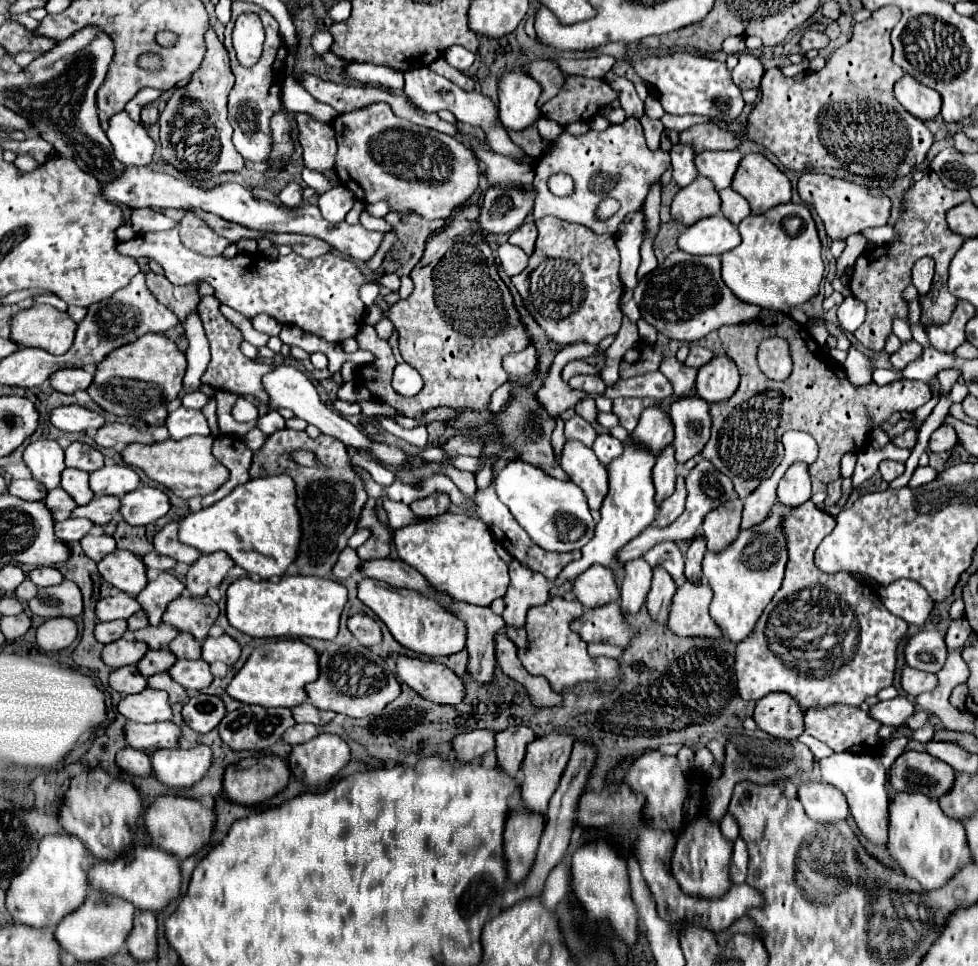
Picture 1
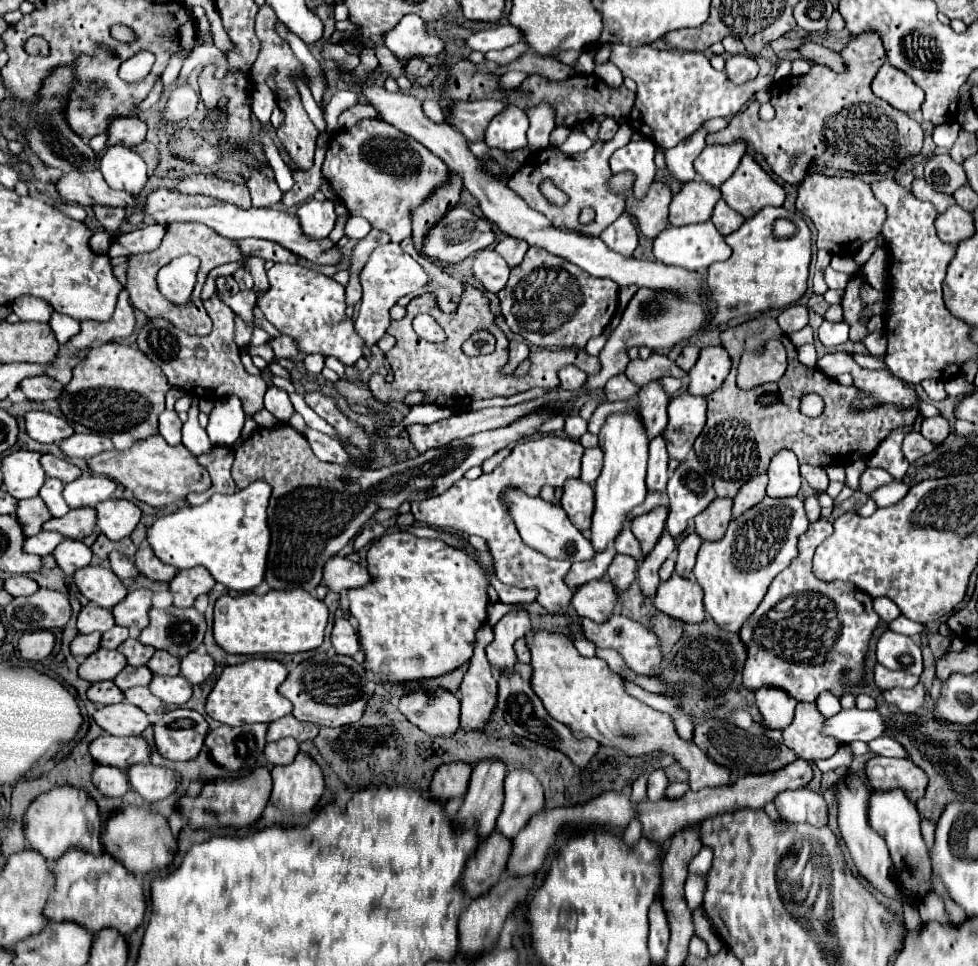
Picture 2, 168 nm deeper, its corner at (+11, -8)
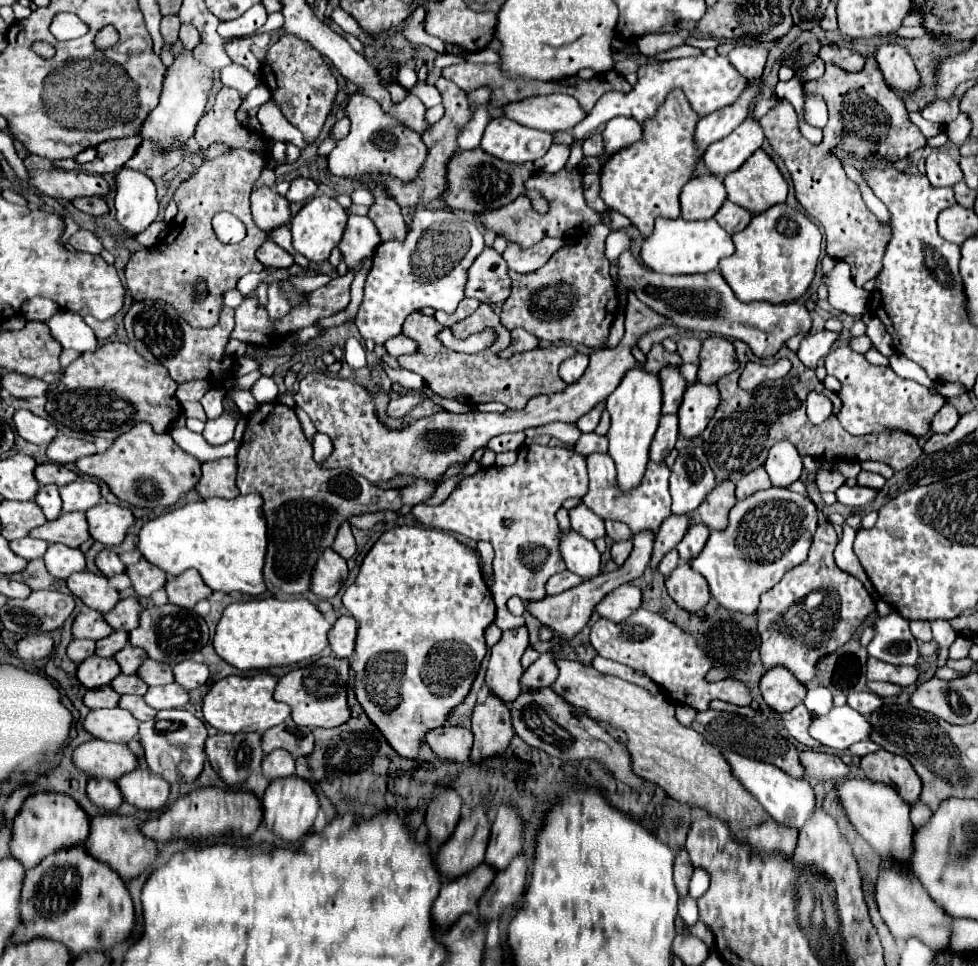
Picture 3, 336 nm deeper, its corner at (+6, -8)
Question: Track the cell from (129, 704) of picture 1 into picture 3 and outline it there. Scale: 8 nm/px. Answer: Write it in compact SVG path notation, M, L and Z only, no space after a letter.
M122 708L110 710L90 710L90 714L82 722L84 730L98 740L128 744L138 734L138 722Z

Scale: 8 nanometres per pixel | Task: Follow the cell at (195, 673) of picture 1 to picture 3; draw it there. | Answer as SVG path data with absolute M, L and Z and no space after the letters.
M168 684L168 686L160 686L160 688L148 688L148 692L144 694L144 702L154 710L184 708L188 704L188 692L176 684Z

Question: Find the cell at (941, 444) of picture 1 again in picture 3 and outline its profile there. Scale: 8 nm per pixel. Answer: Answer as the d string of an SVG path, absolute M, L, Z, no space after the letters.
M944 404L942 410L936 412L936 416L932 420L932 432L950 432L956 426L958 418L960 416L958 416L956 408L950 404Z

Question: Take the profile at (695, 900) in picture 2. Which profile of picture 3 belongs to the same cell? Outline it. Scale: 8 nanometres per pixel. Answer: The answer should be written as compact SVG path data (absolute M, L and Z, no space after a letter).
M682 896L678 900L678 914L684 918L684 922L688 926L696 924L698 922L698 906L696 906L696 900L692 896Z

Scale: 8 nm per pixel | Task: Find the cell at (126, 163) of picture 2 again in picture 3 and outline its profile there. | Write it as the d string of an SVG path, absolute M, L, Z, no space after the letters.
M120 168L116 172L116 222L126 236L144 232L158 216L156 186L144 174Z

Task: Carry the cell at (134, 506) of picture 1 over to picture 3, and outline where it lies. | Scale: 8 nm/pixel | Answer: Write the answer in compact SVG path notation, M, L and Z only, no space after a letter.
M102 502L86 510L86 522L90 536L96 542L102 542L104 546L116 546L124 540L126 530L134 522L134 516L130 508Z

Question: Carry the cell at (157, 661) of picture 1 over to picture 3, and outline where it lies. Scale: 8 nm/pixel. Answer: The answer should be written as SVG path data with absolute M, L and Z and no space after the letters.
M120 674L118 678L114 678L114 682L110 684L118 694L138 694L138 696L142 696L146 690L148 690L148 686L144 686L144 682L140 682L138 678L136 678L136 674L134 676L124 676L124 674Z

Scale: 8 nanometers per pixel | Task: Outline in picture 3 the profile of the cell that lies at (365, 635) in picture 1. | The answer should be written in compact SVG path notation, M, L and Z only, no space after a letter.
M340 616L328 632L328 642L336 658L350 658L354 654L356 640L356 620L352 616Z

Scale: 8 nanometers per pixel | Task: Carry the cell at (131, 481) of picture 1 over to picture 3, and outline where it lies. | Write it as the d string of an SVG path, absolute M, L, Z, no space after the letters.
M78 478L60 488L62 512L86 512L88 508L102 502L100 486L94 480Z

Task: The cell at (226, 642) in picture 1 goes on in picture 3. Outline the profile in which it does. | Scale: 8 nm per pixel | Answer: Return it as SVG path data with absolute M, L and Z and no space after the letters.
M184 660L172 668L174 672L174 682L180 684L184 690L194 690L208 680L208 666L204 662L194 662L194 660Z

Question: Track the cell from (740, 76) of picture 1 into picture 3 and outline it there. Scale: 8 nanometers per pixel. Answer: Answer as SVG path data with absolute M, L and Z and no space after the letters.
M736 46L728 58L732 62L732 66L748 80L752 78L760 78L764 64L766 64L766 50L760 46Z

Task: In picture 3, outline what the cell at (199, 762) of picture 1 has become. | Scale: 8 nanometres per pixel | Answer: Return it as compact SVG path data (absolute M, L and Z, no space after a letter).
M132 770L118 780L122 798L144 812L158 812L166 806L170 784L150 770Z

